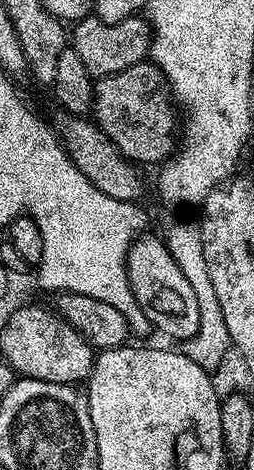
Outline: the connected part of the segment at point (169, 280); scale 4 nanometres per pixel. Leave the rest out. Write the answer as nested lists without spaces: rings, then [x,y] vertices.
[[[140,235],[127,252],[128,282],[132,294],[142,308],[144,319],[169,338],[186,342],[200,328],[200,306],[197,294],[182,273],[178,260],[173,258],[160,237]]]

